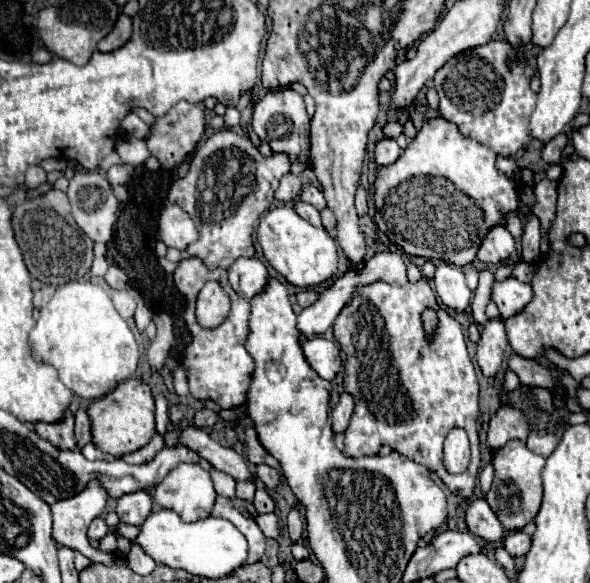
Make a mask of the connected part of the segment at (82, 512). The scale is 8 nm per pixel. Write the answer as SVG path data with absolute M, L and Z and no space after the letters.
M91 480L91 484L87 484L87 488L83 492L79 492L77 496L69 498L69 500L59 500L51 506L51 514L53 514L53 540L61 546L69 546L81 554L85 554L91 562L103 562L103 564L111 564L111 560L115 560L115 554L107 554L107 552L99 552L93 550L93 546L87 540L87 526L91 524L93 518L97 518L101 514L101 510L105 508L107 502L107 492L101 488L101 484L97 480Z

